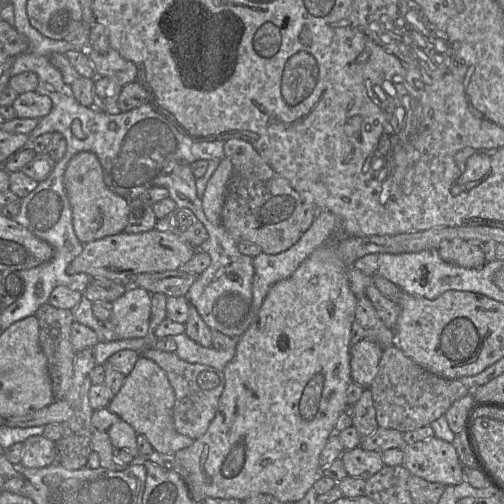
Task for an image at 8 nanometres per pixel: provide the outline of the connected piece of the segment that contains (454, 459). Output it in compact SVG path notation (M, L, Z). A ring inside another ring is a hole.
M432 437L407 443L402 450L403 465L412 475L445 486L458 485L464 481L464 467L451 443Z

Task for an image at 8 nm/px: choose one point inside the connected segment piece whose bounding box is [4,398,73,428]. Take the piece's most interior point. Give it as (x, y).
(60, 411)

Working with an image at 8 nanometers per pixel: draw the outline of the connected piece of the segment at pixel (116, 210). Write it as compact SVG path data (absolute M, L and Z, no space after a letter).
M80 152L70 160L64 173L64 186L72 209L73 229L83 244L125 230L129 217L128 200L106 186L102 166L94 153Z

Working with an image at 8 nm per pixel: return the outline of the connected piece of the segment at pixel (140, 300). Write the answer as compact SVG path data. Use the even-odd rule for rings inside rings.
M129 287L112 302L110 321L119 339L150 335L151 294L142 287Z

